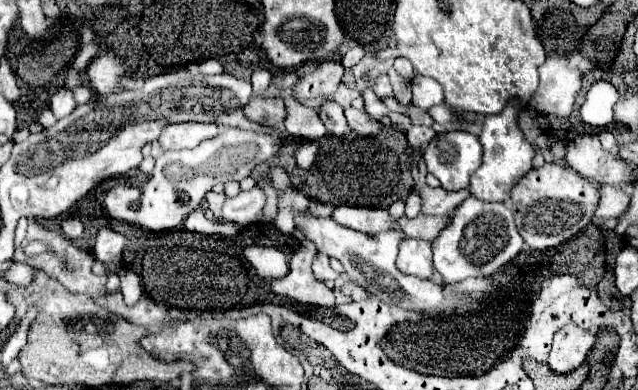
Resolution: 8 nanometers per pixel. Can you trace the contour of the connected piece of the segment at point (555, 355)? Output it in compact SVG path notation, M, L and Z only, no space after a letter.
M566 325L554 335L548 365L554 373L568 373L580 367L592 349L594 337L578 325Z

